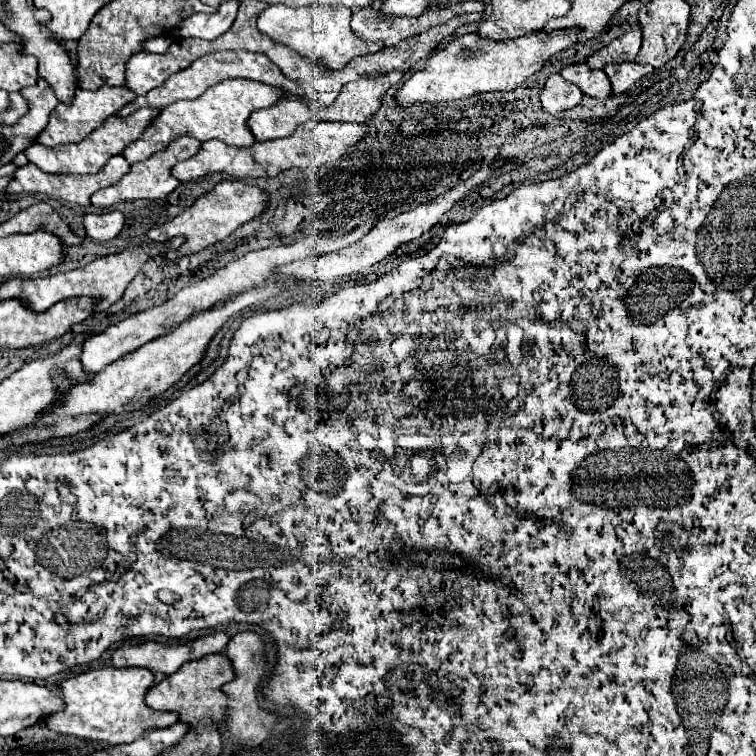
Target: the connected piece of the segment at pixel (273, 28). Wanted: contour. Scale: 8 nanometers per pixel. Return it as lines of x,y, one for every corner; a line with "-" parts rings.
270,5
264,9
258,17
258,29
272,37
278,43
288,45
296,53
312,59
312,61
322,61
328,69
342,69
348,61
352,61
358,55
366,53
376,53
384,47
378,45
376,41
360,41
356,33
350,29
350,15
352,11
344,5
336,7
318,7
318,5
308,5
308,7
286,7
286,5

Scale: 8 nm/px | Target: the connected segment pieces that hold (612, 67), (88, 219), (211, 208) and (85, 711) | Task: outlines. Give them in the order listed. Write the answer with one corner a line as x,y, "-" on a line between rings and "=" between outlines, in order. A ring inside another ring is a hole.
610,63
604,67
604,73
612,81
612,91
616,95
624,93
634,85
640,77
652,73
652,65
640,65
640,63
=
118,211
108,213
88,213
84,215
84,229
94,241
114,239
124,225
124,215
=
240,179
236,181
220,181
212,191
208,191
206,195
202,195
200,199
194,201
192,207
188,207
186,211
182,211
180,215
176,215
172,221
168,221
166,225
154,227
148,231
148,237
152,241
168,241
176,235
184,235
186,243
176,251
178,257
186,257
192,253
198,253
218,241
222,241
224,237
228,237
232,231
236,231
240,225
256,219
268,205
268,193
256,185
248,185
=
142,667
90,669
60,683
60,697
64,701
64,709
48,715
46,725
54,733
74,735
78,739
90,739
104,745
130,743
150,729
164,729
178,721
176,713
162,713
146,707
144,697
152,685
152,671

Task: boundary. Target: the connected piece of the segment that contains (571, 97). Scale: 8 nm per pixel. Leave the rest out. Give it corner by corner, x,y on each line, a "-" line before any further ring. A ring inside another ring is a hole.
554,73
548,77
548,81
542,89
540,101
542,101
544,111
556,115
556,113
576,107
582,101
582,91
576,85
572,85
570,81
566,81
560,73

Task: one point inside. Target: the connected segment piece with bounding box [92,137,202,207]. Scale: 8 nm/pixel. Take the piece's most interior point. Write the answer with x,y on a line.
151,179

